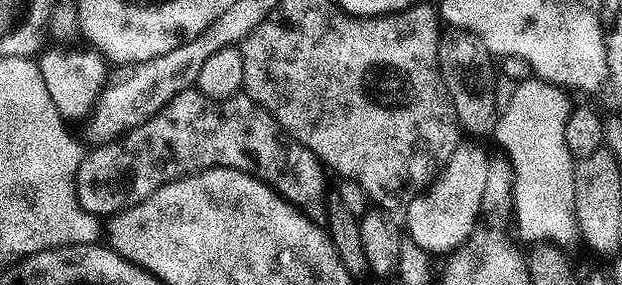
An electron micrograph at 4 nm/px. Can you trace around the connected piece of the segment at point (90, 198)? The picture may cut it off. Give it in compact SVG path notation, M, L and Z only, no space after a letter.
M197 88L182 90L172 96L148 120L144 120L138 126L131 126L121 138L95 145L93 149L91 154L89 151L83 157L78 169L76 192L80 208L84 208L84 212L99 220L115 216L122 210L140 204L164 184L212 168L232 168L252 176L270 186L285 202L290 202L313 222L321 223L326 216L324 197L328 188L325 188L322 176L322 163L311 150L304 148L304 144L300 144L291 134L286 133L284 128L280 128L274 117L264 108L260 108L260 104L256 104L244 92L233 94L224 100L212 100L201 94Z

